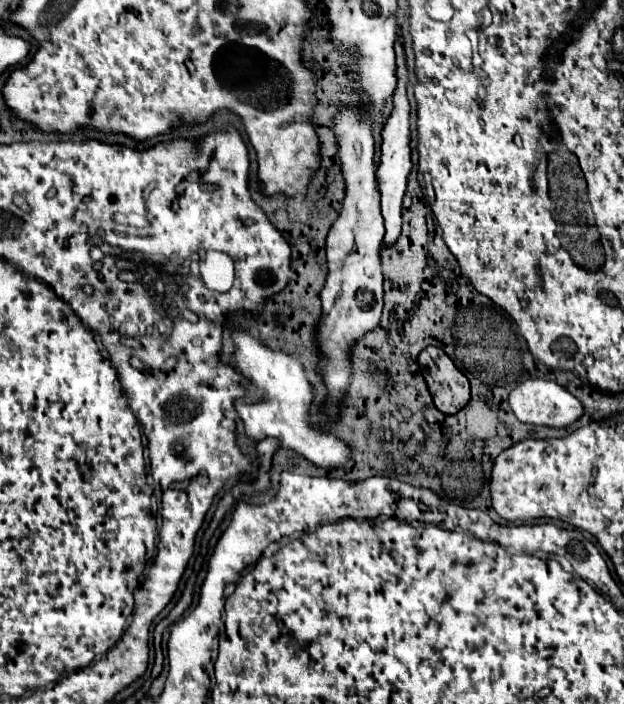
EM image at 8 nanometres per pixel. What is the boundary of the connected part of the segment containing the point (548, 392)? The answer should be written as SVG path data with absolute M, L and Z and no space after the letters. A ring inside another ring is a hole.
M526 380L518 384L510 392L510 406L520 422L534 424L534 426L552 426L552 428L570 426L584 414L582 402L574 398L566 388L550 380Z

